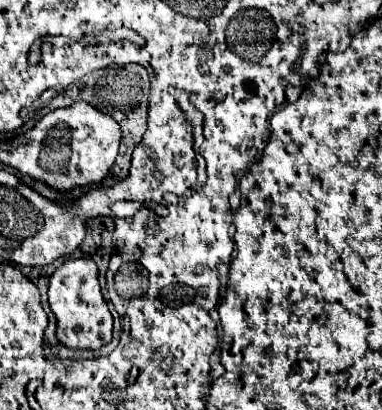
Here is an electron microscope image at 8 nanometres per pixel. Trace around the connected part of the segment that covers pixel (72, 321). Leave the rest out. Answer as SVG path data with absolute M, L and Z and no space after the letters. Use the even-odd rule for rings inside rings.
M69 259L49 279L49 307L57 317L57 339L67 347L101 349L111 341L113 319L101 295L99 269L93 259Z

